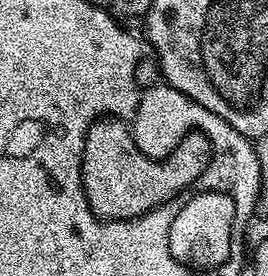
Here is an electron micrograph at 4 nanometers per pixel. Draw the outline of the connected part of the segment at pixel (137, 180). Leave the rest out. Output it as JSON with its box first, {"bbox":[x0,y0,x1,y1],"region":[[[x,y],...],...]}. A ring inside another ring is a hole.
{"bbox":[80,116,210,220],"region":[[[100,116],[88,127],[84,139],[80,167],[84,197],[99,220],[137,220],[167,205],[171,196],[179,197],[193,187],[209,162],[210,146],[201,142],[196,131],[182,138],[167,158],[152,160],[137,146],[135,135],[125,121],[118,116]]]}

